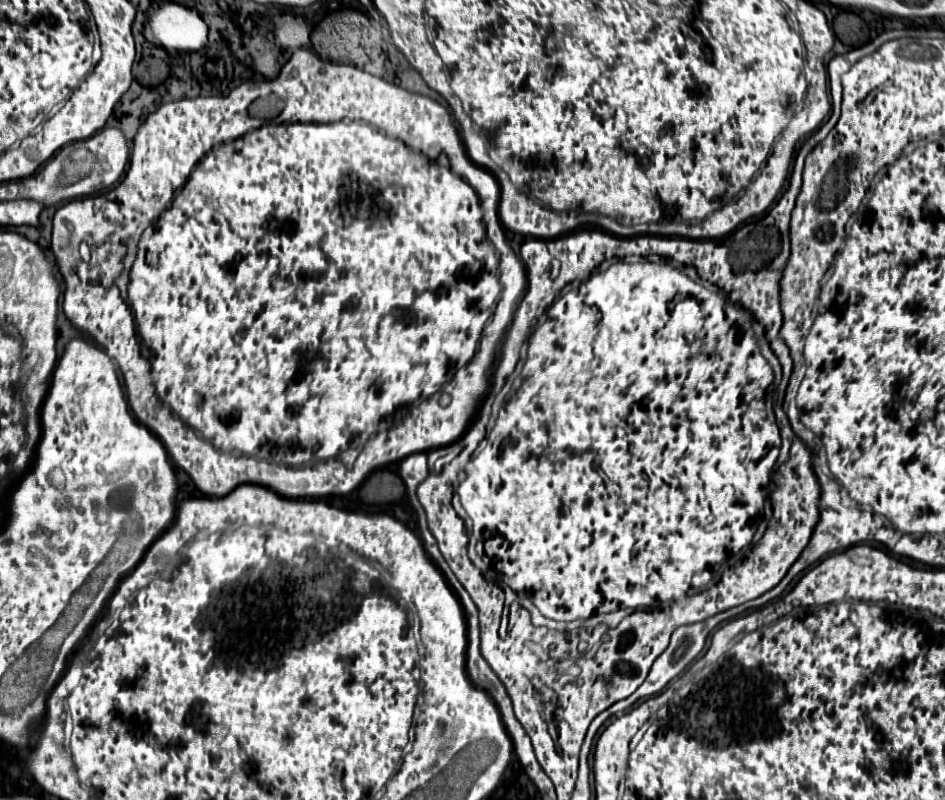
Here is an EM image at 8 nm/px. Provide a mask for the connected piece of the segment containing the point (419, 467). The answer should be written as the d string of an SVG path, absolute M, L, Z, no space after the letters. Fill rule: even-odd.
M414 453L414 457L406 457L406 461L400 463L400 477L406 483L408 499L414 505L418 505L416 489L428 477L428 473L430 473L430 469L428 469L428 457L424 453Z

